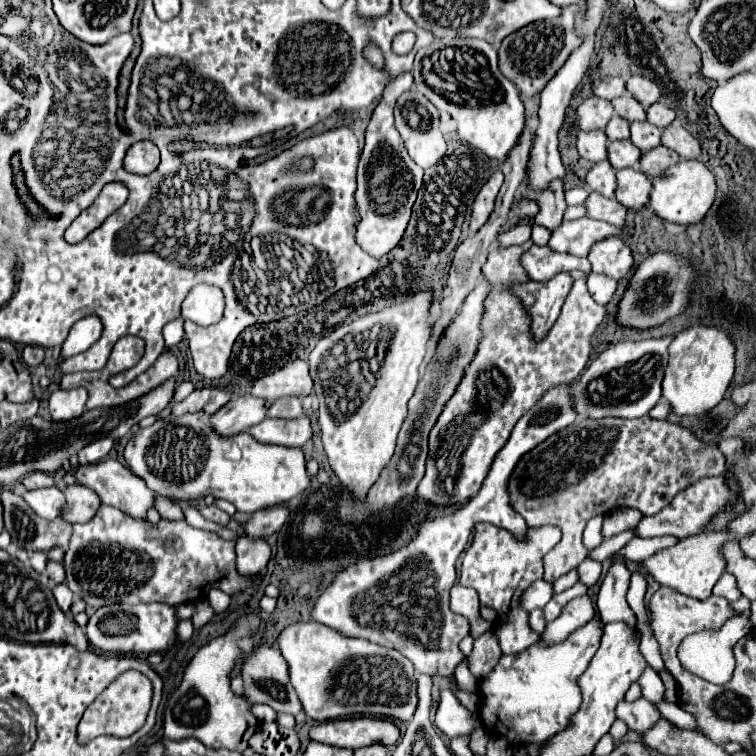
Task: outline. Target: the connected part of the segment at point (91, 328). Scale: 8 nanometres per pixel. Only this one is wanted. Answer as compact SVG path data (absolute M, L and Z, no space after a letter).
M89 314L85 318L81 318L79 322L73 324L67 340L61 346L61 358L69 358L75 354L85 352L91 344L95 344L99 340L103 332L103 324L99 320L99 316Z

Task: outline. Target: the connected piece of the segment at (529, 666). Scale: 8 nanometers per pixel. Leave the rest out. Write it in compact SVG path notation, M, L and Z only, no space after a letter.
M595 616L583 628L577 628L567 640L563 640L563 644L547 646L543 642L535 642L533 646L529 646L527 650L523 650L519 654L501 654L497 666L485 678L481 678L477 682L477 694L481 700L479 718L483 722L483 728L485 730L491 728L493 734L501 734L511 746L525 746L525 744L533 744L533 742L543 744L551 736L569 728L571 716L575 716L575 712L579 710L579 704L581 704L581 688L579 688L577 680L579 680L581 672L587 670L593 654L599 648L601 626L603 626L601 618Z

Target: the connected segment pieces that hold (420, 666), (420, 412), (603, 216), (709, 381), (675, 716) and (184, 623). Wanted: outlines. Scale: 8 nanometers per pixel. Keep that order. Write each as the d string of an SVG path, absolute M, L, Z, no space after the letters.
M569 384L551 388L515 424L509 442L505 444L505 448L499 450L499 456L495 456L493 466L491 466L491 470L489 470L489 474L483 482L483 488L479 490L479 494L475 498L471 498L463 508L455 510L453 514L437 516L437 518L429 518L429 520L421 522L419 530L417 530L417 536L407 546L403 546L399 550L393 550L385 556L359 560L353 566L339 572L335 576L335 580L329 584L329 588L315 602L315 606L311 610L311 620L321 622L321 624L345 634L345 636L365 638L369 642L375 642L375 644L381 644L381 646L387 646L387 648L395 648L395 650L403 652L413 662L417 672L425 672L425 674L431 674L431 676L441 676L441 678L451 676L455 672L457 664L465 658L465 654L459 650L459 642L469 634L469 620L461 614L451 612L451 608L449 608L449 590L455 584L455 562L465 550L473 526L481 520L489 520L491 524L495 524L495 526L499 526L507 532L513 532L515 538L525 538L527 536L525 520L511 508L511 502L509 502L509 492L507 492L509 476L511 476L515 464L519 462L519 458L525 452L529 452L531 448L541 444L543 440L547 440L555 432L567 428L573 420L575 420L575 410L573 410L573 402L571 402Z
M481 276L479 284L465 298L461 310L457 312L457 316L451 320L451 324L443 332L443 336L437 342L431 358L423 364L421 380L415 388L415 396L411 396L411 400L409 400L407 420L403 422L403 428L401 428L399 438L397 438L395 456L391 456L387 468L383 468L383 472L379 474L379 482L375 482L371 486L371 492L367 496L369 506L373 510L385 510L385 508L393 506L395 502L399 502L401 498L415 494L417 484L421 482L421 478L425 474L429 432L435 426L435 422L441 414L441 408L455 394L455 388L459 386L459 380L461 380L463 372L467 370L467 364L471 364L471 360L473 360L473 356L479 348L479 340L481 340L479 324L481 324L481 318L483 318L483 300L489 296L489 292L491 292L491 284L485 276Z
M591 192L589 198L585 200L585 208L587 208L587 216L609 222L613 226L623 226L625 224L625 214L627 208L617 202L615 198L605 198L597 192Z
M691 326L675 336L669 346L669 366L663 378L663 398L669 402L671 412L677 416L701 416L715 408L735 372L735 344L719 328Z
M657 704L657 708L659 708L659 712L661 712L661 716L663 718L667 718L669 722L673 722L675 726L679 726L679 728L685 728L685 730L699 730L699 728L695 728L695 718L689 714L689 712L685 712L683 708L679 708L677 704Z
M187 618L187 620L181 620L181 622L179 622L179 628L177 628L179 642L183 642L183 640L189 640L189 638L193 636L193 632L195 632L195 626L193 626L191 618Z

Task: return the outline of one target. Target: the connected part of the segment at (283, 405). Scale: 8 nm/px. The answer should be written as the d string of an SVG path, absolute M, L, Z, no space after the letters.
M281 398L277 400L269 412L267 412L267 418L297 418L301 414L301 400L299 398Z

